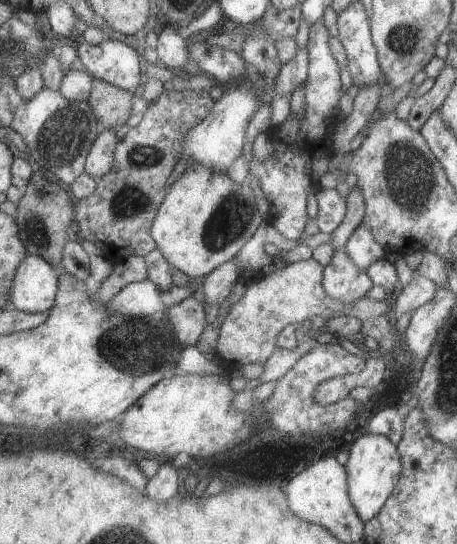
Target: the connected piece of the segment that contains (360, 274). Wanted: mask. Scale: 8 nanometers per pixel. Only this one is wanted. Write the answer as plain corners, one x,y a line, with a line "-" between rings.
337,248
330,263
323,267
325,292
332,299
354,302
372,289
373,281
358,267
344,248

